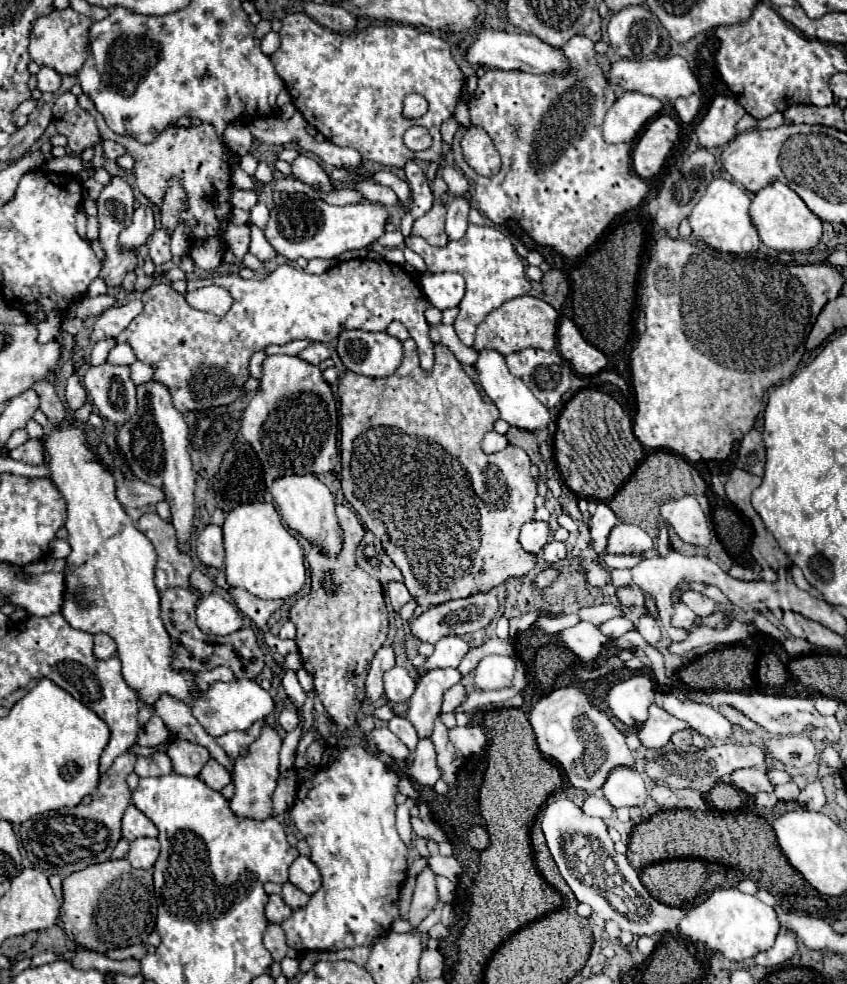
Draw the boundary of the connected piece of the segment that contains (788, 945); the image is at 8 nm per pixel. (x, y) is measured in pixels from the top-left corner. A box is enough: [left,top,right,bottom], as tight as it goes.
[755,932,797,968]

